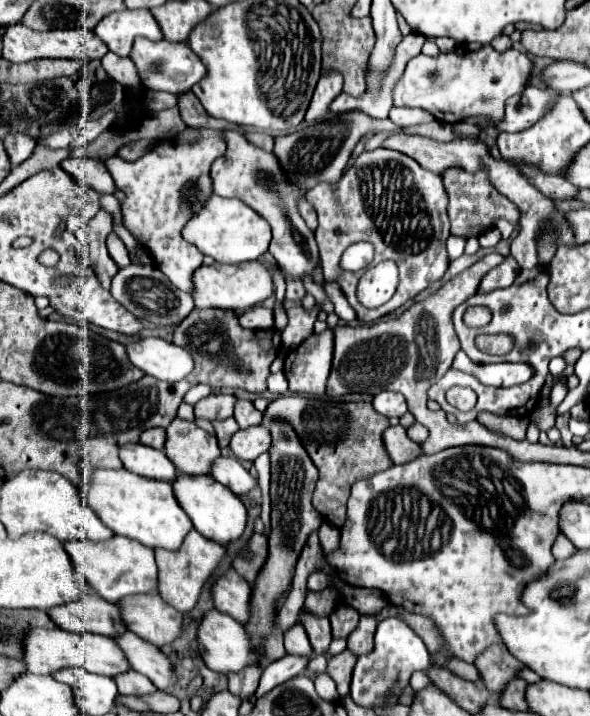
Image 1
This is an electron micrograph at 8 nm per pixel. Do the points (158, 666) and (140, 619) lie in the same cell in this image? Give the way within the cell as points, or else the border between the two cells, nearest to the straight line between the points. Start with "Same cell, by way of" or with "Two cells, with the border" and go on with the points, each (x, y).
Two cells, with the border (126, 630), (132, 631), (136, 636), (160, 648)

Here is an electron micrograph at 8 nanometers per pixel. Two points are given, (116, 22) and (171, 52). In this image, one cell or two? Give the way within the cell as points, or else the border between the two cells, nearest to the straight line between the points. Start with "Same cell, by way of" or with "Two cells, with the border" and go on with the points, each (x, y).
Two cells, with the border (129, 56), (134, 40), (137, 37), (146, 37), (151, 41), (160, 41), (164, 38)

